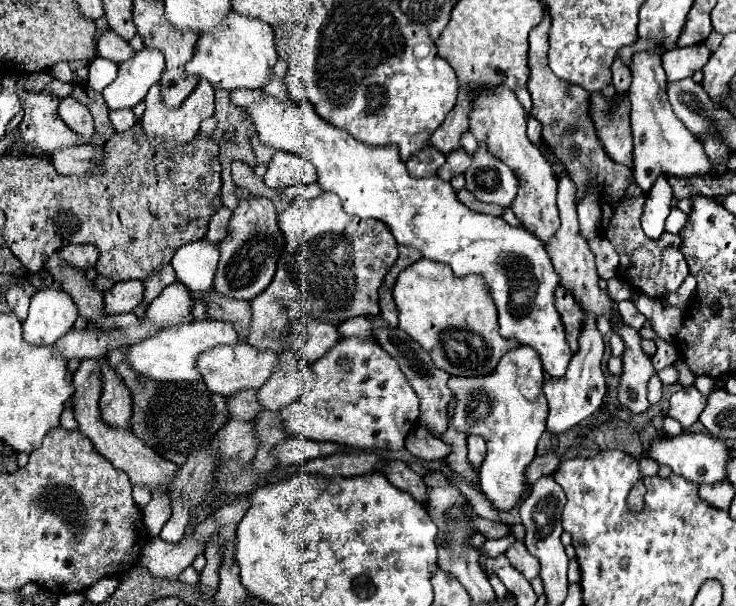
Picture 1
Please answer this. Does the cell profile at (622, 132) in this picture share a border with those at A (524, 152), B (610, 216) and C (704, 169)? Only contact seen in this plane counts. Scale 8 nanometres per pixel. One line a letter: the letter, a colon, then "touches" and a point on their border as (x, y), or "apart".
A: apart
B: touches (599, 139)
C: touches (631, 130)

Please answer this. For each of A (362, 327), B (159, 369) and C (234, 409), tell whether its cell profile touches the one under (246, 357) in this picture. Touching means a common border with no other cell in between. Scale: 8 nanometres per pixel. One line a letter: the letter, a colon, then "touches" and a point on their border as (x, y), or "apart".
A: apart
B: touches (207, 350)
C: touches (242, 391)

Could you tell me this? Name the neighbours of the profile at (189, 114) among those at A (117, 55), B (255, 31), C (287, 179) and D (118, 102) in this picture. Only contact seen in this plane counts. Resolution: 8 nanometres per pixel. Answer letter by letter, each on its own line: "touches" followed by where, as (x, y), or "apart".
A: apart
B: touches (208, 81)
C: apart
D: touches (149, 89)

